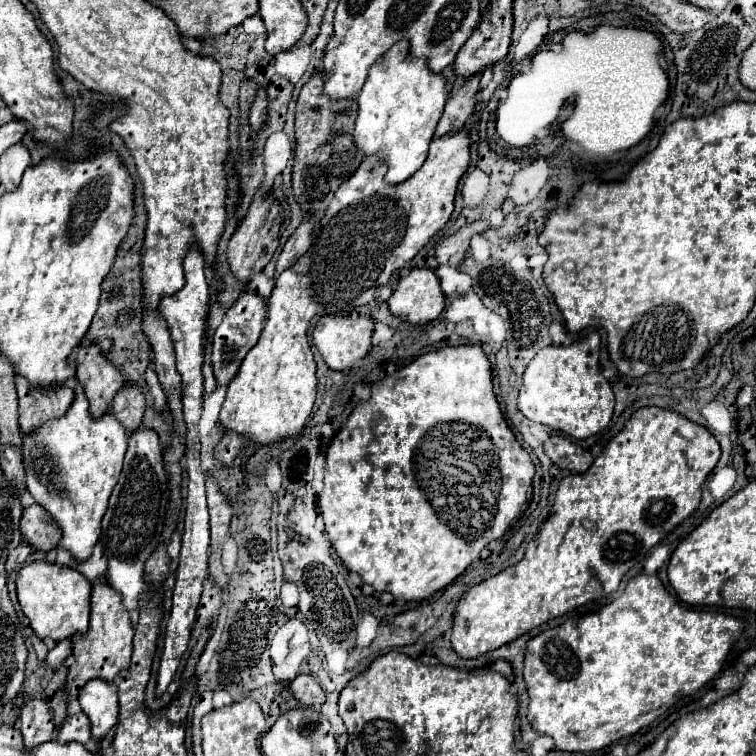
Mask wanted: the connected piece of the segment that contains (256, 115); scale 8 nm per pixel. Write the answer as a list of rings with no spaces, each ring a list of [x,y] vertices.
[[[260,90],[254,104],[252,104],[252,110],[250,110],[250,126],[252,128],[262,128],[262,124],[266,120],[266,106],[268,106],[266,92]]]

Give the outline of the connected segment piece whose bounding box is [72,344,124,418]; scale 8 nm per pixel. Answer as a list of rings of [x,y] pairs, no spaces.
[[[96,344],[76,346],[72,358],[76,358],[78,364],[76,378],[90,402],[90,414],[98,418],[110,408],[112,398],[124,386],[124,376],[104,358],[104,354],[100,354],[100,346]]]

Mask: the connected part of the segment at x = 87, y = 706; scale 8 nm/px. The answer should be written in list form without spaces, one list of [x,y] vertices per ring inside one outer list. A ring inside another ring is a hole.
[[[104,680],[88,682],[80,694],[78,702],[84,714],[92,722],[92,738],[102,740],[106,732],[118,722],[118,688],[116,684]]]

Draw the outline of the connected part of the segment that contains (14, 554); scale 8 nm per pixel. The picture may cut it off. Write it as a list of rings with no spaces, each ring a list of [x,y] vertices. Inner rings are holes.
[[[22,542],[18,548],[14,548],[10,554],[8,554],[8,562],[6,562],[6,572],[12,572],[18,568],[18,564],[24,564],[26,558],[30,556],[32,552],[32,546],[28,542]]]

